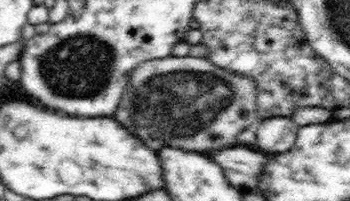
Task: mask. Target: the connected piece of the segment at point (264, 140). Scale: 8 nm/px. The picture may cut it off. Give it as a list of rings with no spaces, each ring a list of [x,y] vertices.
[[[289,117],[261,119],[254,128],[257,138],[255,148],[268,155],[287,152],[295,146],[299,128]]]

